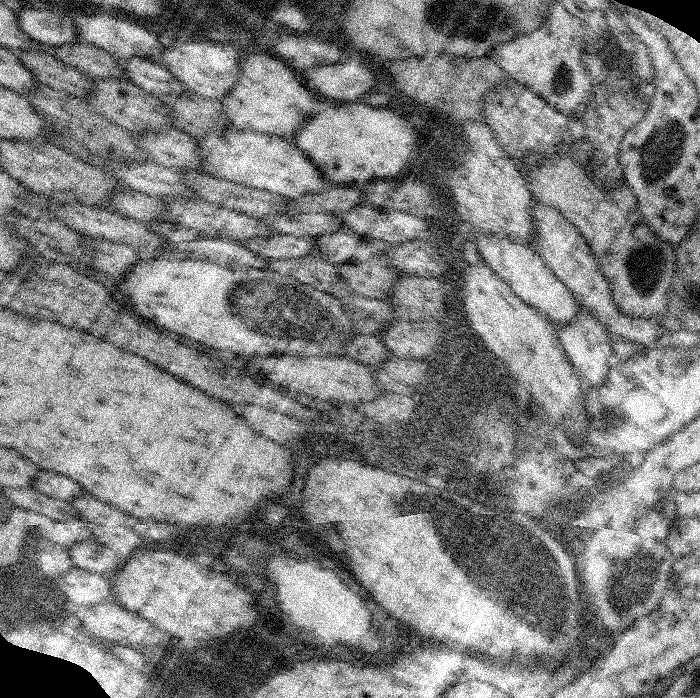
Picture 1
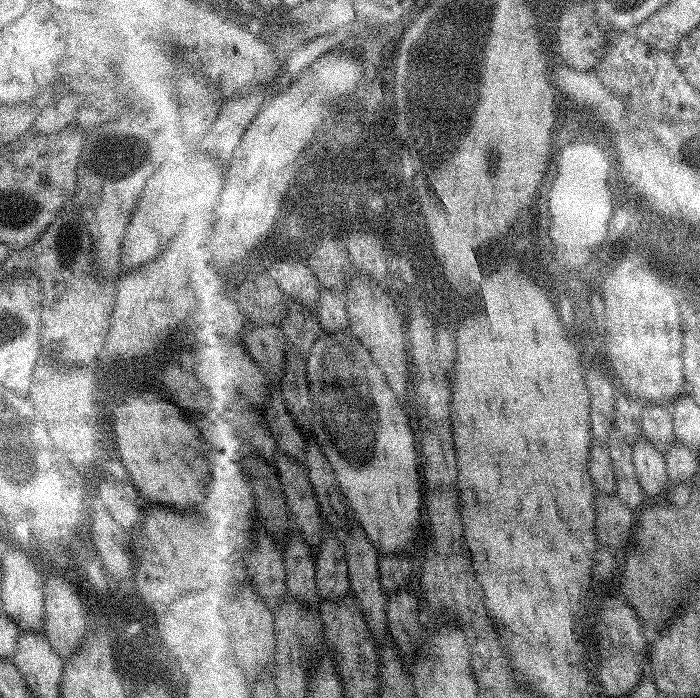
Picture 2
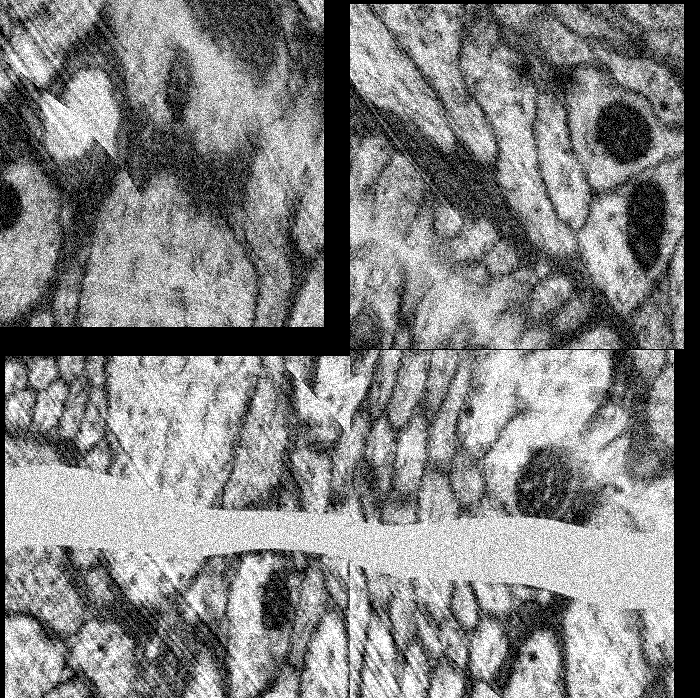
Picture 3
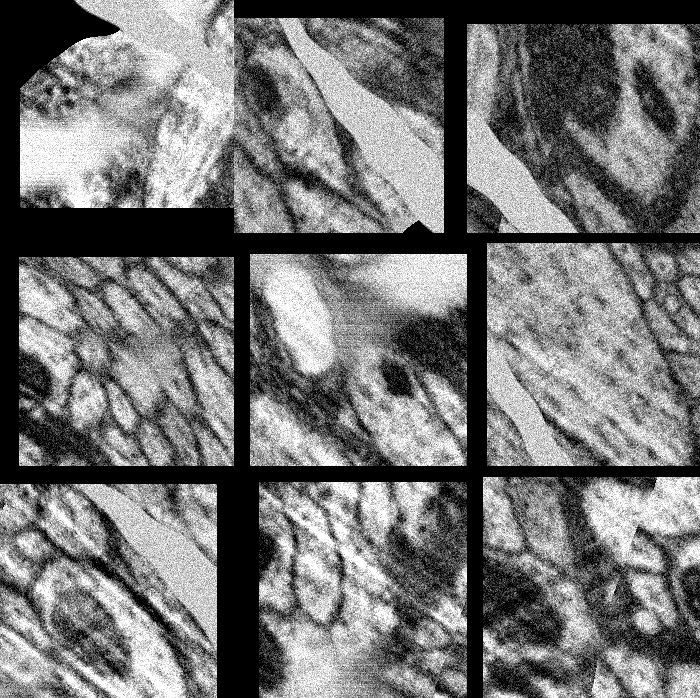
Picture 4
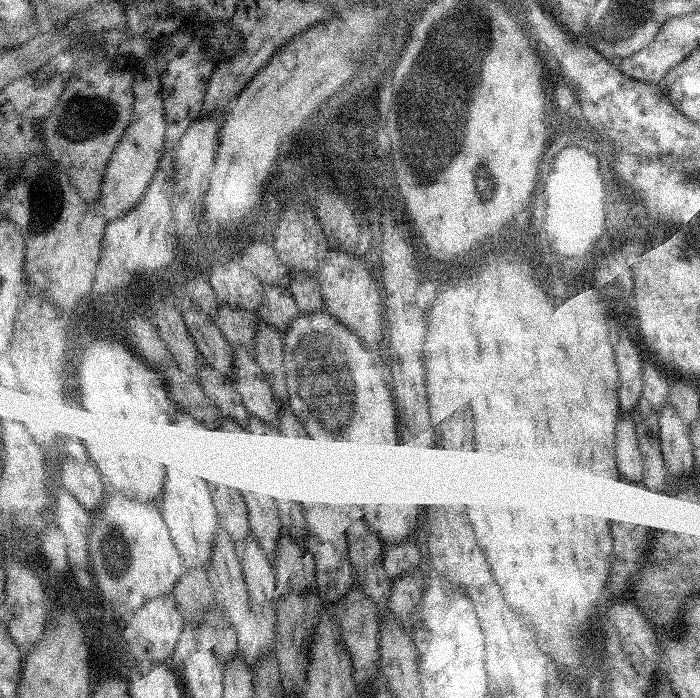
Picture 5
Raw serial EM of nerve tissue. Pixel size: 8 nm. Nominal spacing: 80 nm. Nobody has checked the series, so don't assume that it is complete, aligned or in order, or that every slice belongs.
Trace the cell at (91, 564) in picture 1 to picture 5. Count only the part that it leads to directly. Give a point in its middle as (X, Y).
(684, 396)

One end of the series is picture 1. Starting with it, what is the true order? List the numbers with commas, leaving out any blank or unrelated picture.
1, 2, 5, 4, 3

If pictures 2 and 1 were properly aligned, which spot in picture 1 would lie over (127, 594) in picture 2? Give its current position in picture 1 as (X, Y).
(276, 38)

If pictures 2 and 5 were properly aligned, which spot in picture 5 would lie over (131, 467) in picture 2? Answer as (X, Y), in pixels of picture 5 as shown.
(102, 465)

